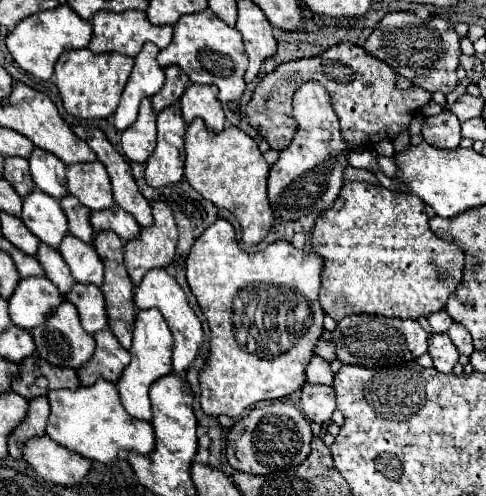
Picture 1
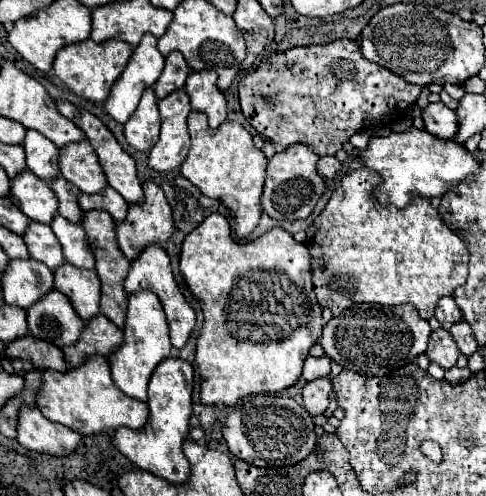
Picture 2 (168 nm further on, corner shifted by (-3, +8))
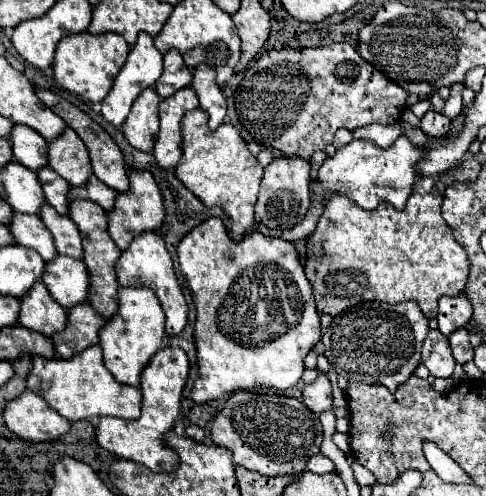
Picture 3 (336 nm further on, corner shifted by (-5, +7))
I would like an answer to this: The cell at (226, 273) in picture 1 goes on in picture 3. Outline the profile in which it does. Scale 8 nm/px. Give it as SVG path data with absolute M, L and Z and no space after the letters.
M211 217L183 237L177 247L177 257L179 269L193 291L197 307L195 347L199 377L193 387L193 401L207 403L251 387L269 387L279 391L295 387L305 371L305 355L321 339L321 323L315 309L313 287L303 273L303 263L295 251L295 245L259 231L235 243L229 239L221 219Z

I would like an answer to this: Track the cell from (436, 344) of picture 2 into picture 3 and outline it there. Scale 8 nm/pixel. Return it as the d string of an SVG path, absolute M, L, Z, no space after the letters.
M439 329L429 331L429 335L425 337L421 361L433 377L451 377L453 375L455 359L449 347L449 339Z

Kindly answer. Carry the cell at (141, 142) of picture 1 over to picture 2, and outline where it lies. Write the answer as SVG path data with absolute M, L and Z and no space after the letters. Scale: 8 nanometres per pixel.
M147 88L133 116L125 122L125 138L135 150L151 150L159 140L159 110L153 88Z

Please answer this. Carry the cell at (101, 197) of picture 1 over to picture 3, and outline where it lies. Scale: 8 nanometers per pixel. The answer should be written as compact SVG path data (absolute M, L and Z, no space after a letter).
M67 127L57 141L49 143L49 167L55 169L67 183L81 187L91 175L91 161L81 137Z

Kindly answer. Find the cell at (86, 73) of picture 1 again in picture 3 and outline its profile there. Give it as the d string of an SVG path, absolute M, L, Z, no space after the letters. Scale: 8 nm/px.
M77 33L71 37L63 37L59 41L55 59L53 59L53 73L55 81L89 101L103 101L121 71L125 59L129 55L127 41L117 33L105 33L105 35L91 35L91 33Z

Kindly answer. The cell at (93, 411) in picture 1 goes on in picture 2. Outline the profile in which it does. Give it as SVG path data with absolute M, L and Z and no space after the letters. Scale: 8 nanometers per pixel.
M89 356L81 368L67 368L65 372L53 372L47 368L41 372L41 388L37 390L37 408L51 422L63 424L81 436L115 430L119 426L143 428L149 418L145 402L125 396L111 380L109 362L105 356Z

